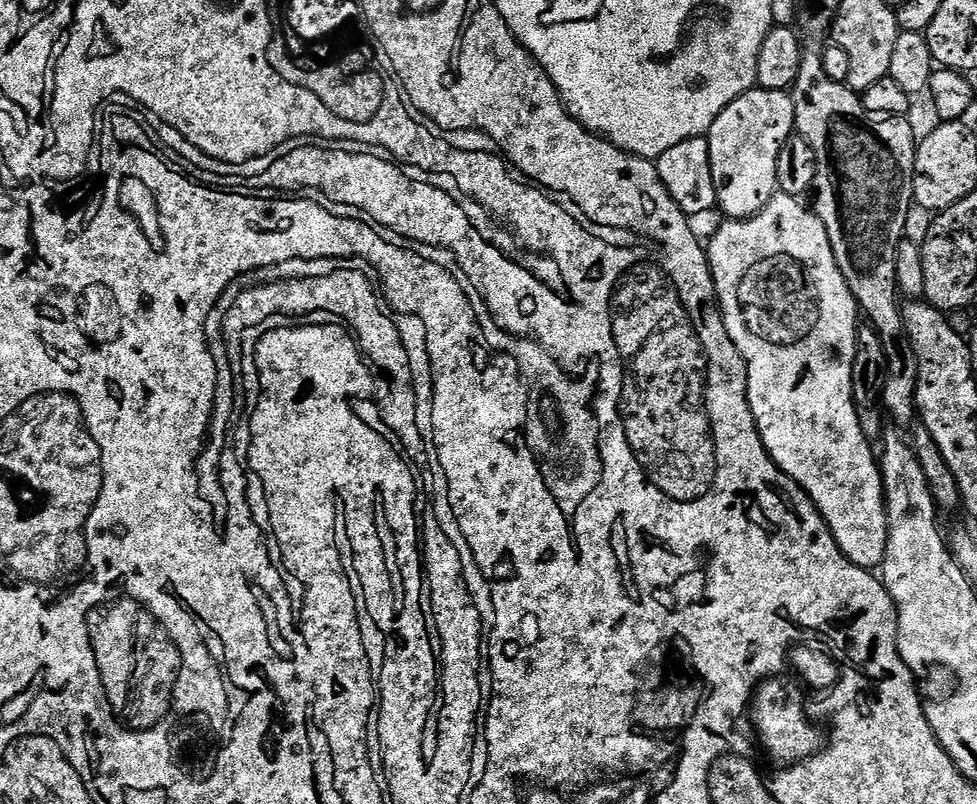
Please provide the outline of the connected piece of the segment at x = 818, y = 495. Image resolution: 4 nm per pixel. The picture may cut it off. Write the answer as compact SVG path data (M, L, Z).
M773 198L770 202L766 202L766 206L753 216L750 220L741 220L739 222L724 222L724 225L717 230L712 236L712 241L707 241L706 251L708 254L708 265L712 268L712 276L716 280L716 299L718 301L718 312L722 317L722 325L726 335L734 342L734 346L742 354L744 365L748 367L748 401L750 402L750 410L756 416L756 425L760 431L760 436L764 440L766 450L771 454L772 461L780 465L781 472L785 473L789 481L795 482L798 487L803 488L807 496L811 496L814 506L822 514L822 518L828 522L830 534L835 536L838 546L844 552L847 560L852 560L859 568L867 568L876 570L883 565L884 562L884 542L886 539L886 501L884 499L884 478L878 471L878 460L875 455L868 456L868 436L864 432L860 432L860 416L856 406L856 399L852 393L852 383L854 382L854 358L856 357L856 334L858 331L858 323L856 324L856 316L858 317L858 309L856 307L856 299L854 294L850 294L850 286L846 286L846 278L842 278L842 274L838 270L838 262L834 258L834 250L830 246L830 238L826 234L826 226L822 226L822 222L814 215L811 207L803 208L801 201L796 198Z

